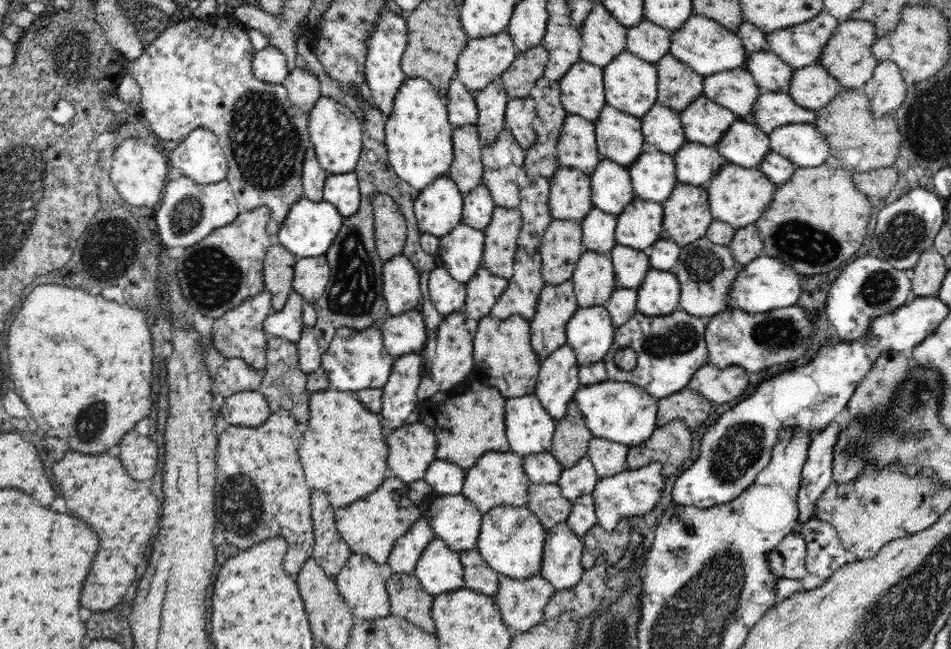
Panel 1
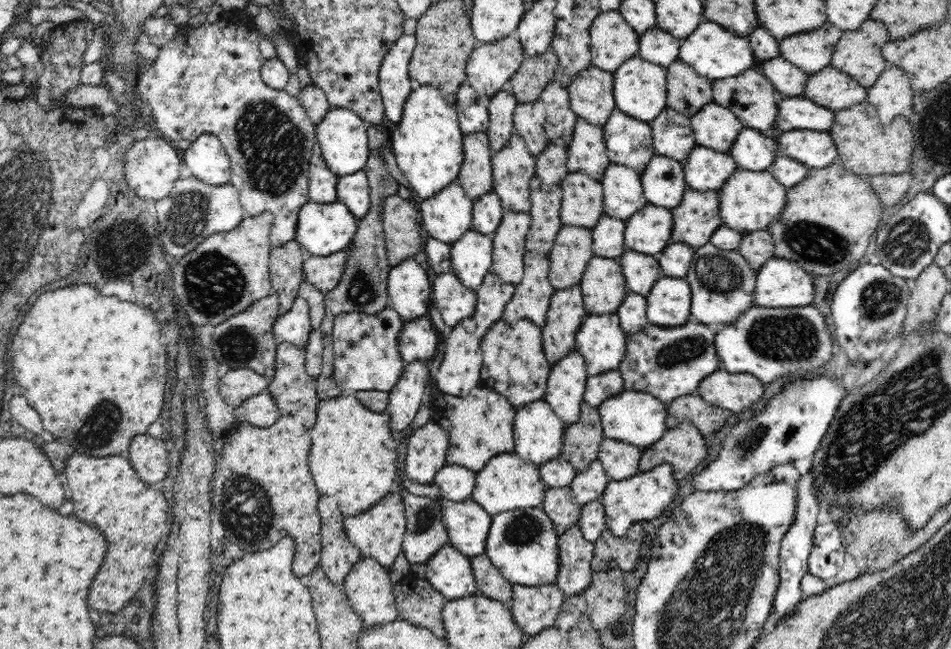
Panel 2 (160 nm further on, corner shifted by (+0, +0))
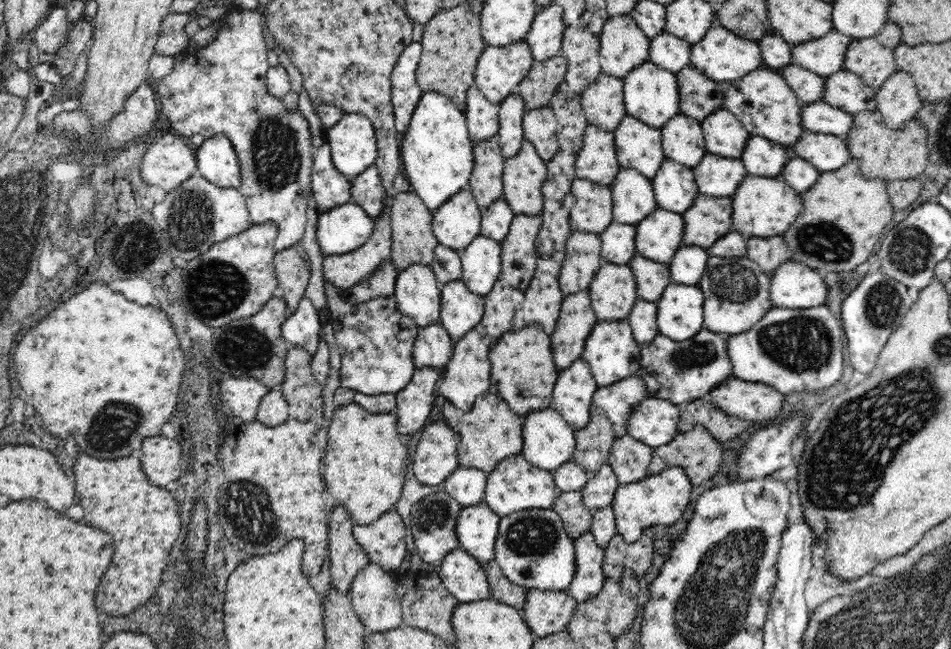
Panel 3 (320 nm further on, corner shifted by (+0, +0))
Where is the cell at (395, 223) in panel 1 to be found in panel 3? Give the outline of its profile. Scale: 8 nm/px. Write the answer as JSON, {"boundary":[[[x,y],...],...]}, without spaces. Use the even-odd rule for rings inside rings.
{"boundary":[[[411,189],[397,194],[392,201],[389,223],[392,228],[392,254],[393,265],[399,272],[410,265],[432,264],[435,248],[439,245],[434,236],[433,213],[423,203],[423,200]]]}

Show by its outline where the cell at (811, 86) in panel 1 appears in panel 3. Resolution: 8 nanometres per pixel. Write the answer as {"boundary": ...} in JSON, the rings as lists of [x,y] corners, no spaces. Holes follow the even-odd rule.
{"boundary":[[[842,69],[825,79],[824,103],[848,114],[876,111],[877,90],[868,86],[858,75]]]}

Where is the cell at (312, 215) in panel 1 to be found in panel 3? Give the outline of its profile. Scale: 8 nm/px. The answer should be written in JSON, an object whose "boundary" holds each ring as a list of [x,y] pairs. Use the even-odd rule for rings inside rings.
{"boundary":[[[346,203],[319,213],[317,242],[326,254],[339,255],[355,251],[371,236],[378,224],[360,205]]]}

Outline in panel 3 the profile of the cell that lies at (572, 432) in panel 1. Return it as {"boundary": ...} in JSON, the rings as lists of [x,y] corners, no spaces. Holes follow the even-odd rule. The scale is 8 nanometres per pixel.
{"boundary":[[[592,404],[588,426],[576,430],[573,460],[593,476],[608,463],[610,449],[617,439],[612,421],[599,406]]]}

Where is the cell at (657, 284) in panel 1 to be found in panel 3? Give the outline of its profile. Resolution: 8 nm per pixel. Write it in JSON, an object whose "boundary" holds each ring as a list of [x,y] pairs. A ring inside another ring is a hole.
{"boundary":[[[672,282],[666,287],[657,312],[659,334],[674,342],[695,337],[704,329],[704,293],[699,285]]]}

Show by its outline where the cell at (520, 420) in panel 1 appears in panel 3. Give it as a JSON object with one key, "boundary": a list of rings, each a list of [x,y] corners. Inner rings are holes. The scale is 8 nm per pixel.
{"boundary":[[[554,408],[527,414],[523,419],[522,456],[535,467],[555,471],[565,462],[573,460],[576,448],[576,429]]]}

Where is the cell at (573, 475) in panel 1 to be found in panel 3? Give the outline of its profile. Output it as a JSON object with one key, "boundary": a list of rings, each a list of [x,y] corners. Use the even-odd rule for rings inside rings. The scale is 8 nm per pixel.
{"boundary":[[[606,463],[586,481],[584,489],[581,491],[584,504],[591,510],[611,506],[619,486],[620,482],[616,473],[609,463]]]}

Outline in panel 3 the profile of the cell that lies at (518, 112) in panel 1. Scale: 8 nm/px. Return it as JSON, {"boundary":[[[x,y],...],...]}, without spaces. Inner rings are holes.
{"boundary":[[[548,106],[529,110],[524,113],[523,118],[523,133],[524,138],[532,142],[536,147],[537,153],[547,162],[551,161],[560,150],[559,137],[557,136],[560,130],[558,117],[555,112]]]}

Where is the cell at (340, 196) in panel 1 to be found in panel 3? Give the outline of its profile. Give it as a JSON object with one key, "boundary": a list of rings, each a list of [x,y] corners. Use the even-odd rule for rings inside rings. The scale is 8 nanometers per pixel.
{"boundary":[[[374,164],[352,178],[351,202],[360,205],[370,216],[378,218],[387,207],[386,189],[378,167]]]}

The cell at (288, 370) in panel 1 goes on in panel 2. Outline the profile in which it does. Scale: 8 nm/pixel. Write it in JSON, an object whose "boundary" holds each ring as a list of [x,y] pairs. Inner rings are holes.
{"boundary":[[[279,341],[275,364],[275,375],[269,383],[267,392],[274,397],[279,411],[282,414],[293,414],[303,416],[306,426],[314,426],[317,420],[317,408],[320,398],[316,392],[315,377],[310,377],[305,367],[305,349],[297,347],[295,344]]]}

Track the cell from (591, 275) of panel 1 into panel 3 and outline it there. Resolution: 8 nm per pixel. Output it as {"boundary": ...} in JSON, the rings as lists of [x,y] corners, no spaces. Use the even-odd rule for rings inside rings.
{"boundary":[[[602,262],[588,291],[591,307],[600,322],[628,320],[640,299],[629,265]]]}

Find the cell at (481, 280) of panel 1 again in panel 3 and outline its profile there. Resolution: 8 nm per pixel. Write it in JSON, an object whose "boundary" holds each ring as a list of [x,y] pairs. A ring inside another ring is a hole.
{"boundary":[[[499,278],[485,297],[485,309],[482,324],[490,338],[500,338],[505,332],[514,330],[512,321],[515,310],[525,302],[525,291],[516,289]]]}

